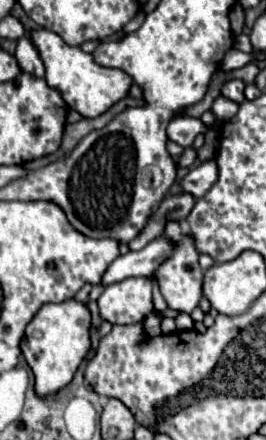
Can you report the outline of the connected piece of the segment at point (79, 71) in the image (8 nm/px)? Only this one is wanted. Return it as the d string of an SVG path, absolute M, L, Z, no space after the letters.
M32 29L28 31L30 41L34 43L34 47L40 53L40 59L46 67L46 83L56 89L66 105L74 111L78 111L82 117L98 117L102 115L106 109L110 109L116 101L120 101L122 97L128 95L128 87L132 83L132 79L120 71L120 69L108 69L102 67L98 63L94 63L90 53L84 53L80 47L70 47L66 45L56 33L48 31L48 29Z

